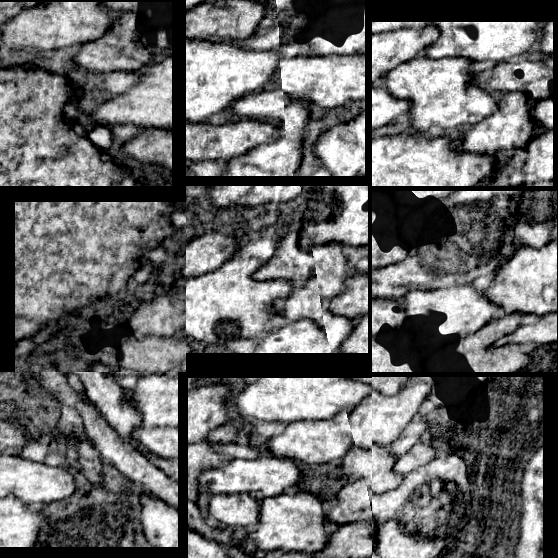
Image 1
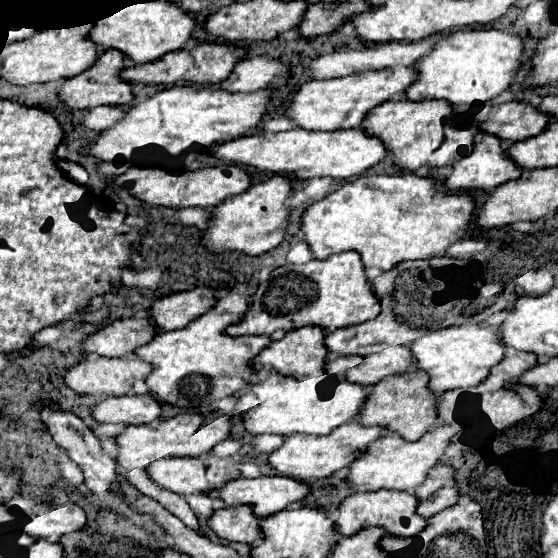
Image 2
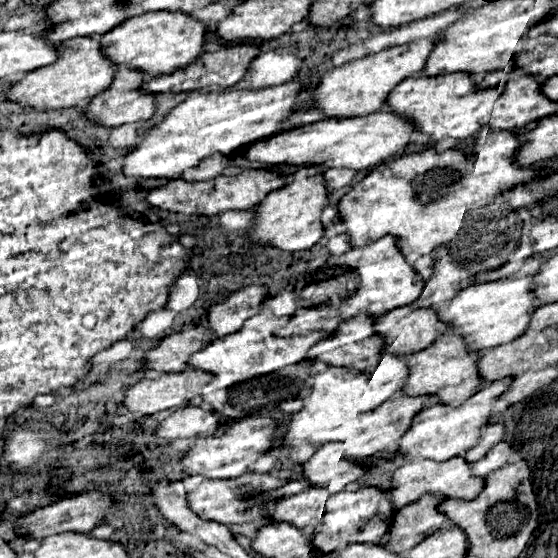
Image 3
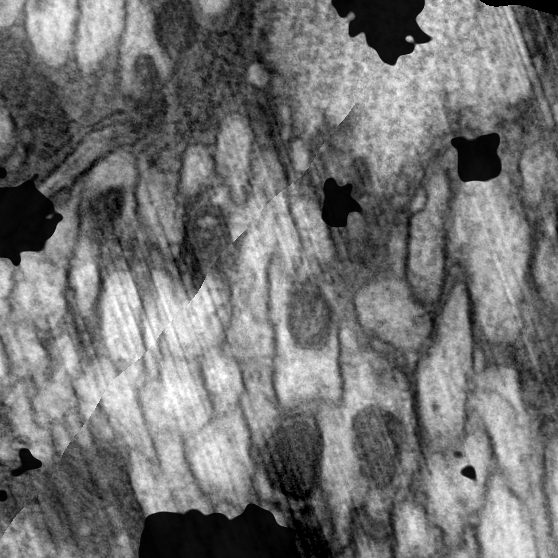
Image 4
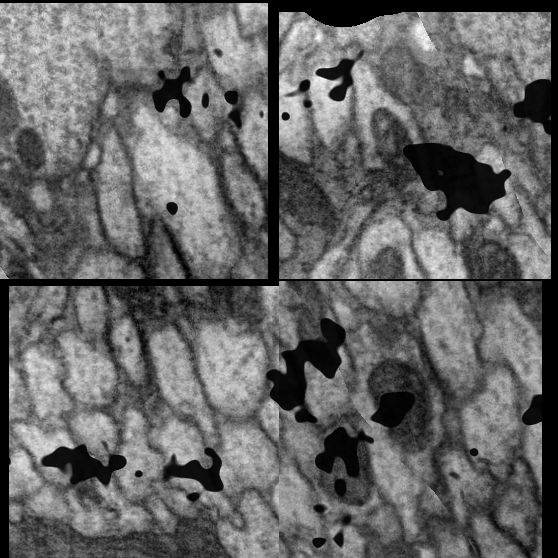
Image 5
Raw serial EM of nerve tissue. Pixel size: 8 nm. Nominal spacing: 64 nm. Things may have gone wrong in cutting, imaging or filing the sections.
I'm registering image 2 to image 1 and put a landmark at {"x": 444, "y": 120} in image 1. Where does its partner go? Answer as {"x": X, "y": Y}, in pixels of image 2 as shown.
{"x": 410, "y": 166}

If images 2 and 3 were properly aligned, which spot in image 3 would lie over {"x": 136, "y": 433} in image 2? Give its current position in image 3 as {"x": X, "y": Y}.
{"x": 190, "y": 448}

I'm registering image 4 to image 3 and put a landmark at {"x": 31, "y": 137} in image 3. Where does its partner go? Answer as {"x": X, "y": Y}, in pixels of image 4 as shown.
{"x": 530, "y": 61}

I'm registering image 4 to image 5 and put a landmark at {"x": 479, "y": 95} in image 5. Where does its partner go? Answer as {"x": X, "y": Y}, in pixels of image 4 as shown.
{"x": 254, "y": 105}

